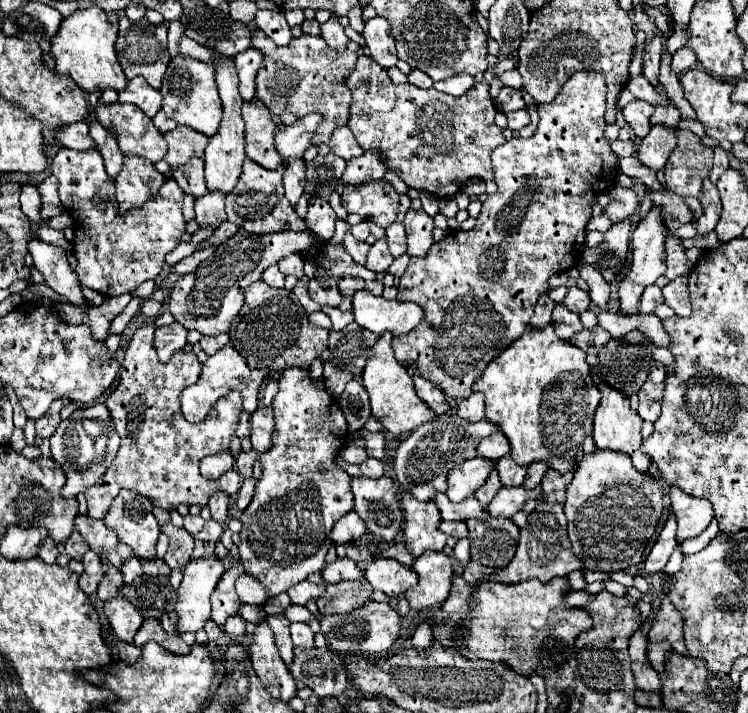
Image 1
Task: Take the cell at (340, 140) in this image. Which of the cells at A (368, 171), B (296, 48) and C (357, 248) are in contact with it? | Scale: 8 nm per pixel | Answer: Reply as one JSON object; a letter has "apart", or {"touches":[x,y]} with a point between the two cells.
{"A":{"touches":[355,157]},"B":{"touches":[335,131]},"C":"apart"}

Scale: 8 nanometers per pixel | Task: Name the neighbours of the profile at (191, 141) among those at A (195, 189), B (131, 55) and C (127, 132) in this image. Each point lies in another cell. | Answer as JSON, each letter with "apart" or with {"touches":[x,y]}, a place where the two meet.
{"A":{"touches":[187,163]},"B":"apart","C":{"touches":[165,145]}}

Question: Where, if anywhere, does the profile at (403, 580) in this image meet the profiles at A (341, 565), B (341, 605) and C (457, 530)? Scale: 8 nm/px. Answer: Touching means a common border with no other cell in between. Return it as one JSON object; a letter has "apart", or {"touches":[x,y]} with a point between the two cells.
{"A":{"touches":[362,573]},"B":{"touches":[369,583]},"C":"apart"}

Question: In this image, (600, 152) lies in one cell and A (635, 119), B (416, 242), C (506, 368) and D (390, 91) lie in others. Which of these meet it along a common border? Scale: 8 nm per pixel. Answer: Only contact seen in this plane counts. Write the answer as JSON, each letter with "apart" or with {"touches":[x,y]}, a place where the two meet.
{"A":"apart","B":{"touches":[425,254]},"C":{"touches":[498,356]},"D":{"touches":[490,160]}}

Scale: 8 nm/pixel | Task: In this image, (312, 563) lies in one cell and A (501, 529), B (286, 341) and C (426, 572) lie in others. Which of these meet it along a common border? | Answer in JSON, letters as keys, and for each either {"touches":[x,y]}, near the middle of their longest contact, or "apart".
{"A":"apart","B":{"touches":[295,367]},"C":"apart"}

